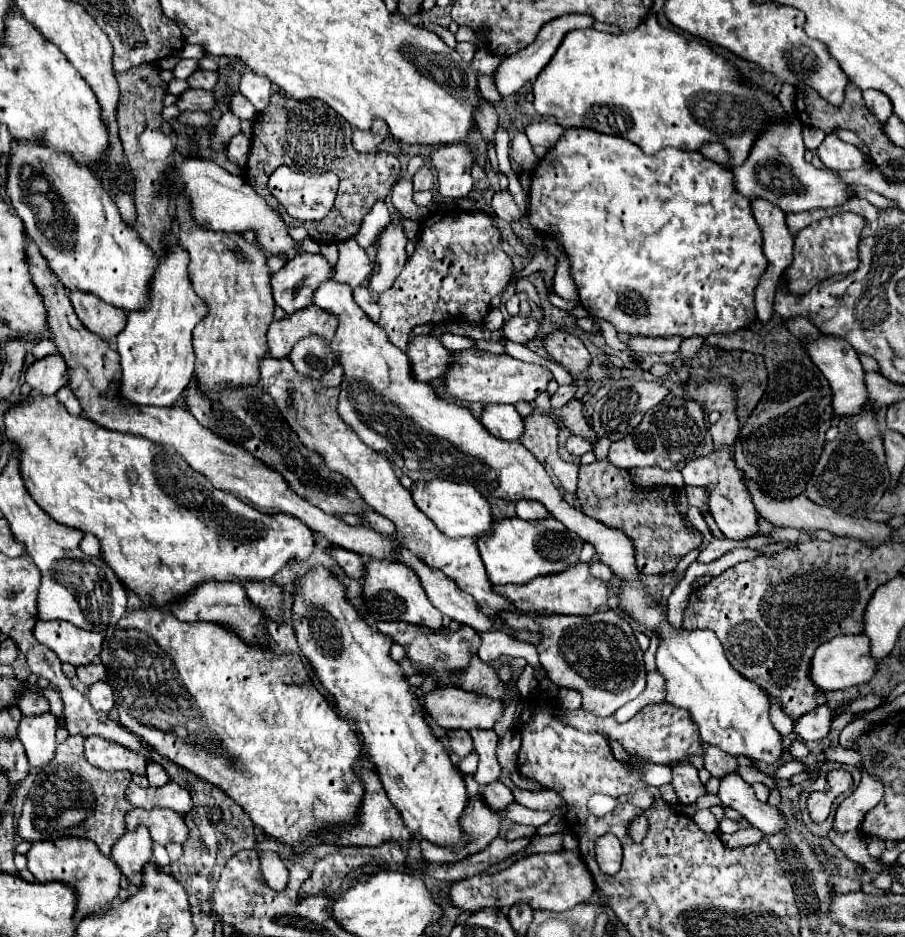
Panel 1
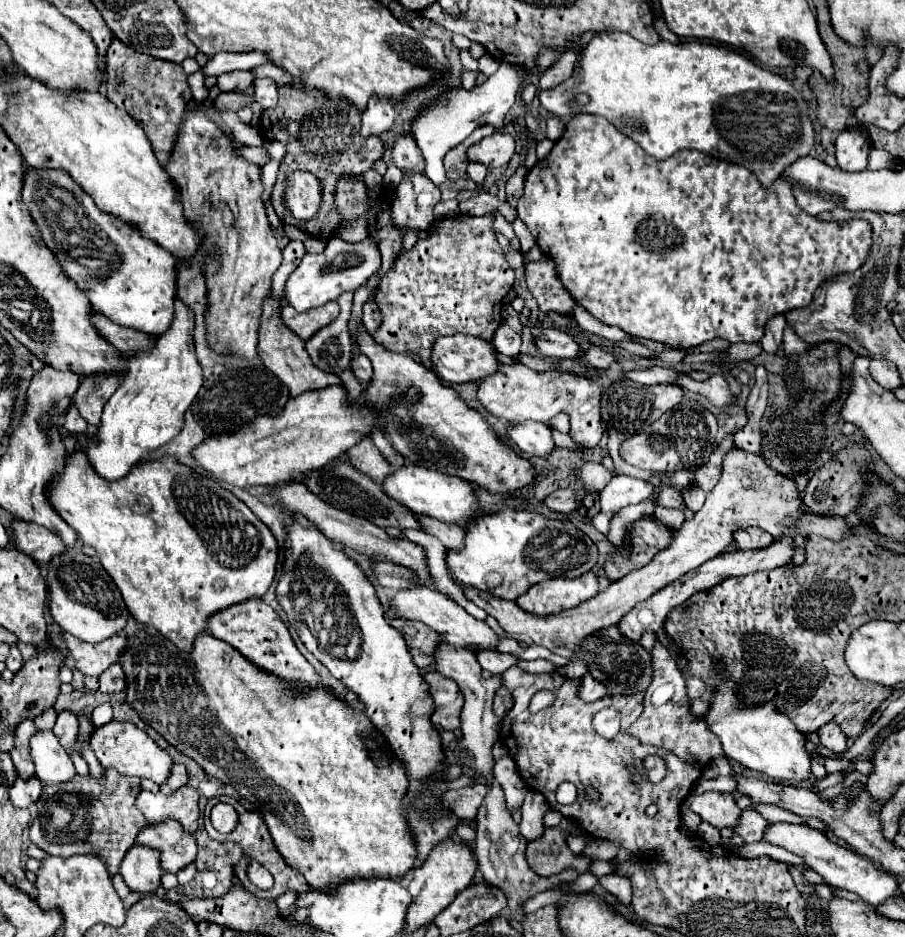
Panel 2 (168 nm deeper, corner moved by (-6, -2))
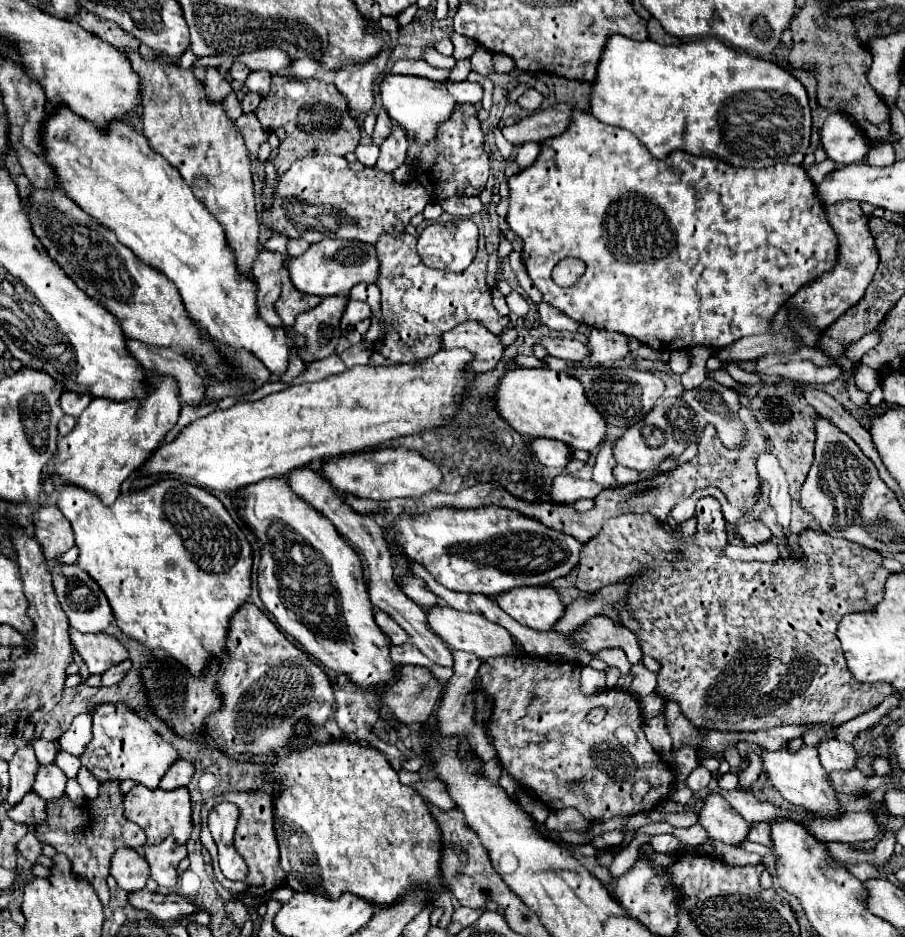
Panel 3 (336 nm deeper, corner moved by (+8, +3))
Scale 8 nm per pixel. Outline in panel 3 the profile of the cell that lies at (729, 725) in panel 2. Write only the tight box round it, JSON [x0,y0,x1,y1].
[760,742,838,816]

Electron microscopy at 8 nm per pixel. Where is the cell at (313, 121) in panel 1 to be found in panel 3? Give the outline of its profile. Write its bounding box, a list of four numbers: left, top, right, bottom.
[254,76,360,174]

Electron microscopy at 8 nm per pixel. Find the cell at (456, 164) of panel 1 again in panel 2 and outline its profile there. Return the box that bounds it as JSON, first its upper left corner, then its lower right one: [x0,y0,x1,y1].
[468,133,516,169]

